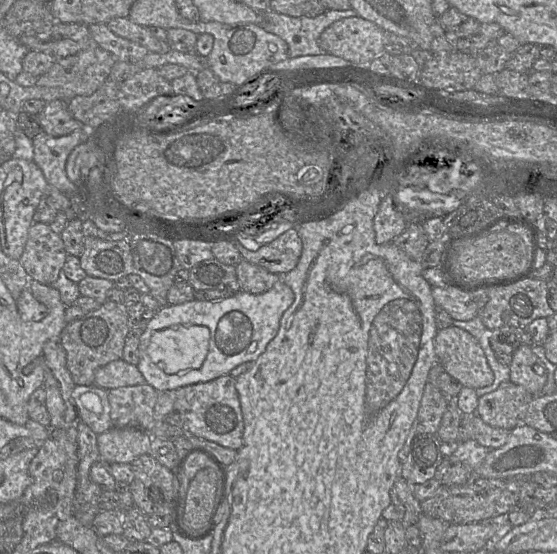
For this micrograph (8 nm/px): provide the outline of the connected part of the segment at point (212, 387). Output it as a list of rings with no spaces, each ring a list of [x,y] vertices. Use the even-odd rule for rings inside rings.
[[[226,374],[212,381],[186,385],[173,390],[173,394],[174,412],[180,415],[188,432],[226,448],[238,450],[242,446],[244,423],[233,377]]]

